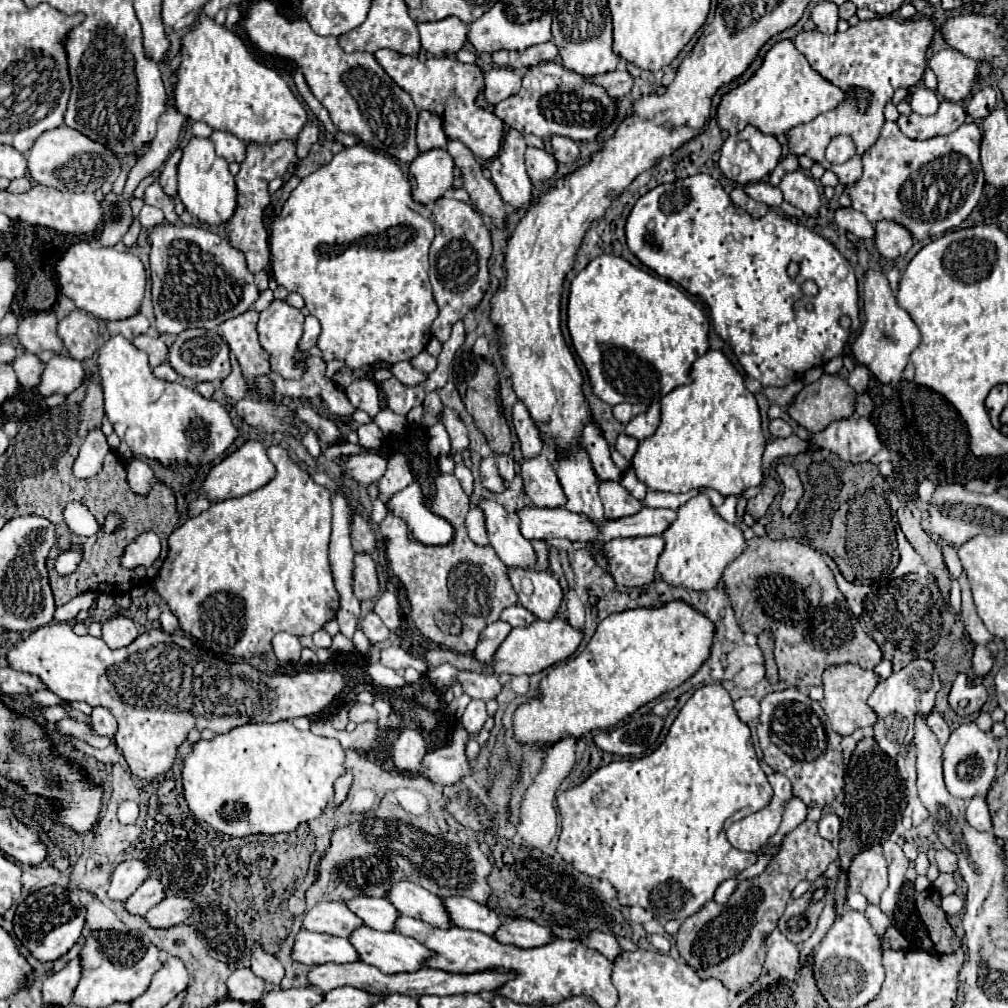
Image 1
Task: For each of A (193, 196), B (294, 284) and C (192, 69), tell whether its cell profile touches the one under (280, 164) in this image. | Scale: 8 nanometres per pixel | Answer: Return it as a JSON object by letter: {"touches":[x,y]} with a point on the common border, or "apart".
{"A":{"touches":[236,200]},"B":{"touches":[269,248]},"C":{"touches":[272,142]}}

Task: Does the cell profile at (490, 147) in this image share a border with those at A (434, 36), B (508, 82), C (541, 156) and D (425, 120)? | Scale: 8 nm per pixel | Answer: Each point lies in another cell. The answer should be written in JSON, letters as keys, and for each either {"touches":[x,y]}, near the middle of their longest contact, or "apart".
{"A":{"touches":[441,56]},"B":{"touches":[483,82]},"C":"apart","D":{"touches":[439,118]}}

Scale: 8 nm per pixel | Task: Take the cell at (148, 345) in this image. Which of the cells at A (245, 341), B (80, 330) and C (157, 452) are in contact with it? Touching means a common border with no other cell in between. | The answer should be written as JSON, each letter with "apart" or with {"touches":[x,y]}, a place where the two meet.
{"A":"apart","B":"apart","C":{"touches":[144,351]}}

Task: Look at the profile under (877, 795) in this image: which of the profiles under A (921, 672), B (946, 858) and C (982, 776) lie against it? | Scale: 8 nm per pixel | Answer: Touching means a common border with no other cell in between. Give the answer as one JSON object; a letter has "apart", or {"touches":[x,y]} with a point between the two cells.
{"A":{"touches":[881,748]},"B":"apart","C":"apart"}

